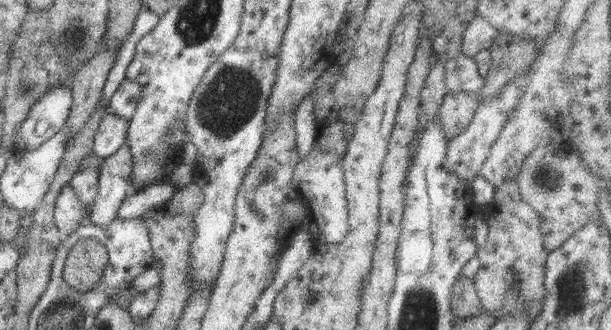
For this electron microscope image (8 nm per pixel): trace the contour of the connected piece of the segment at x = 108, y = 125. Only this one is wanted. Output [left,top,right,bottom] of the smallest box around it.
[91,112,129,157]

